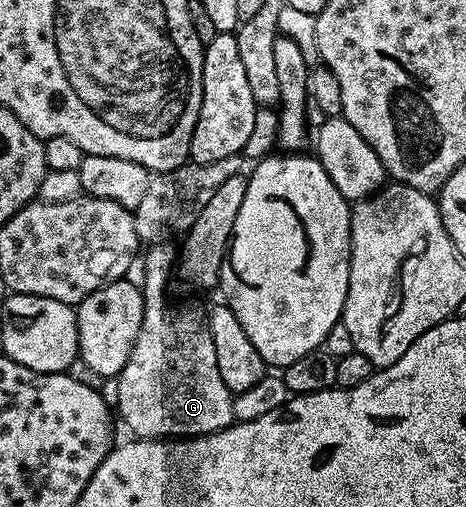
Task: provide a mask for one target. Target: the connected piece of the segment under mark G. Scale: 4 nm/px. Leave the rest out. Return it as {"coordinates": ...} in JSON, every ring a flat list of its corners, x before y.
{"coordinates":[[151,243,145,249,146,261,142,264,142,280,140,279,144,297,140,334,136,334,136,342,132,346,128,362,124,362,124,370,116,377,117,415,118,412,122,415,123,422,140,440,207,436,235,423,232,414,234,396,228,390,228,386,224,386,224,378,220,378,220,370,216,367,216,345,212,343,212,334,208,330,203,313,198,313,194,308,173,308,166,297,166,291,170,288,170,275,176,272,176,248,175,245,173,248,168,243]]}

